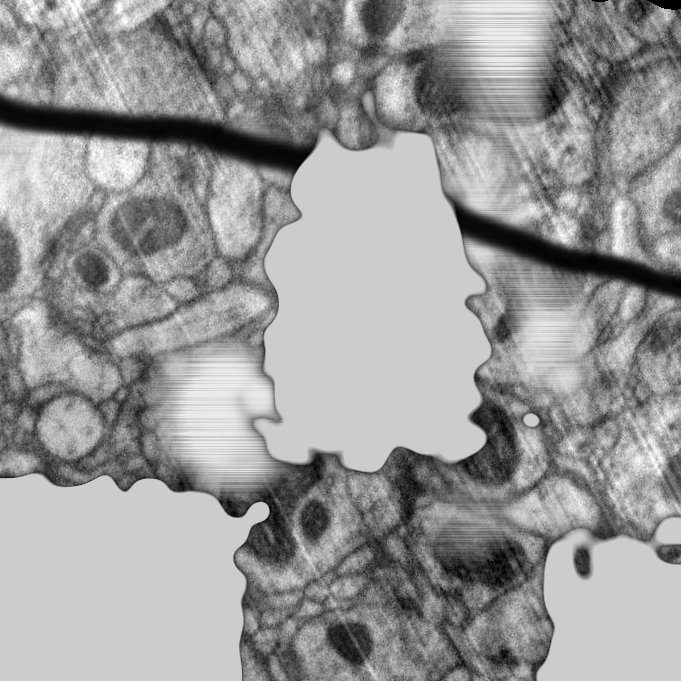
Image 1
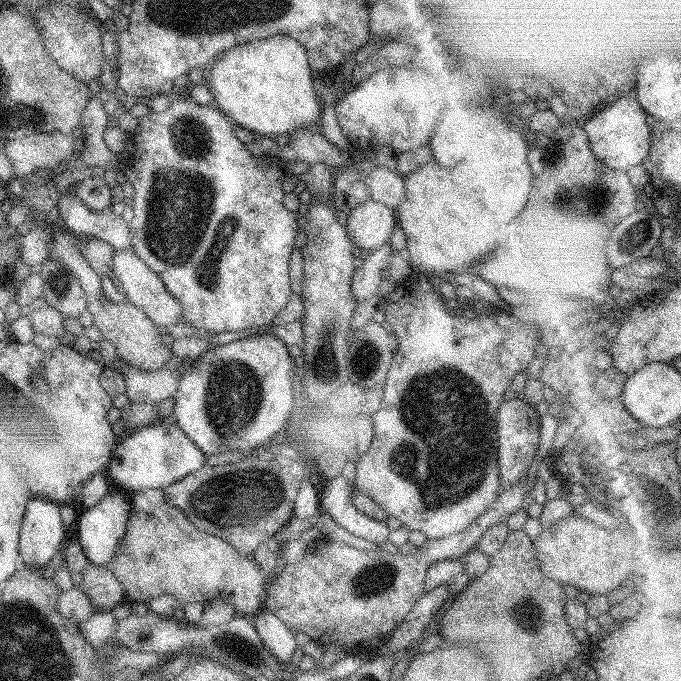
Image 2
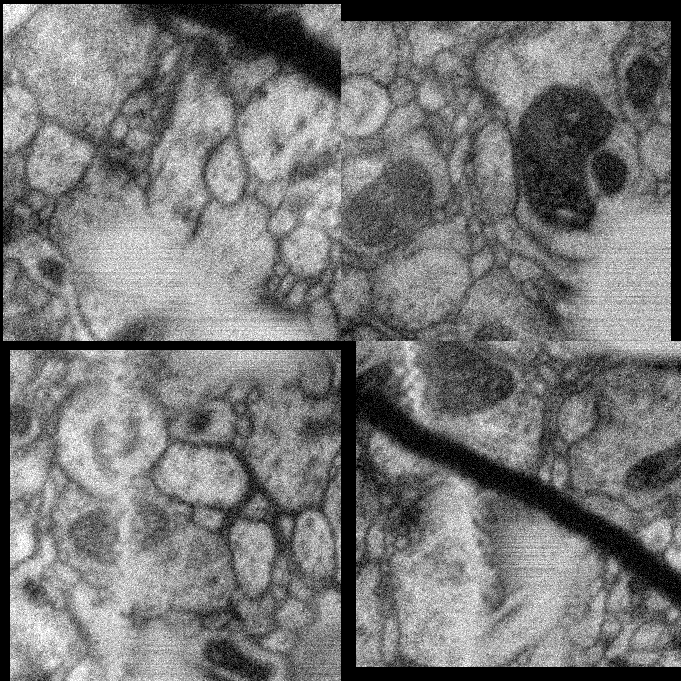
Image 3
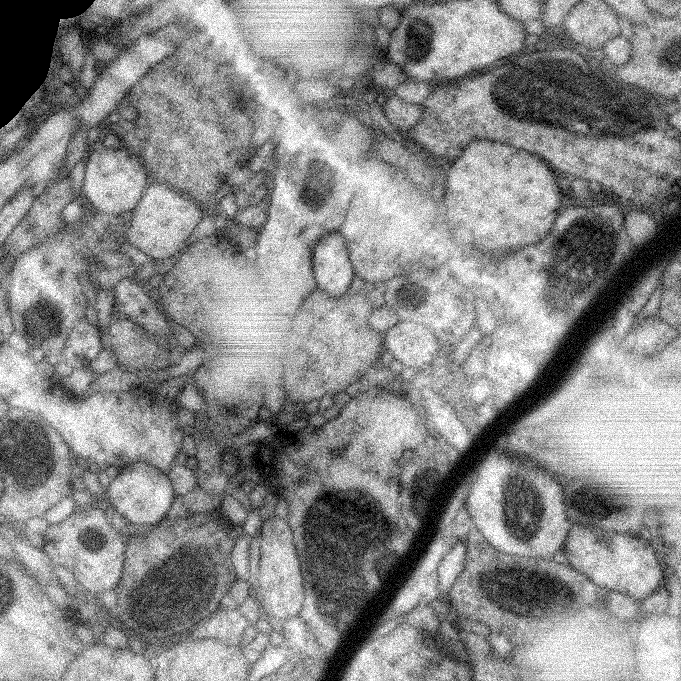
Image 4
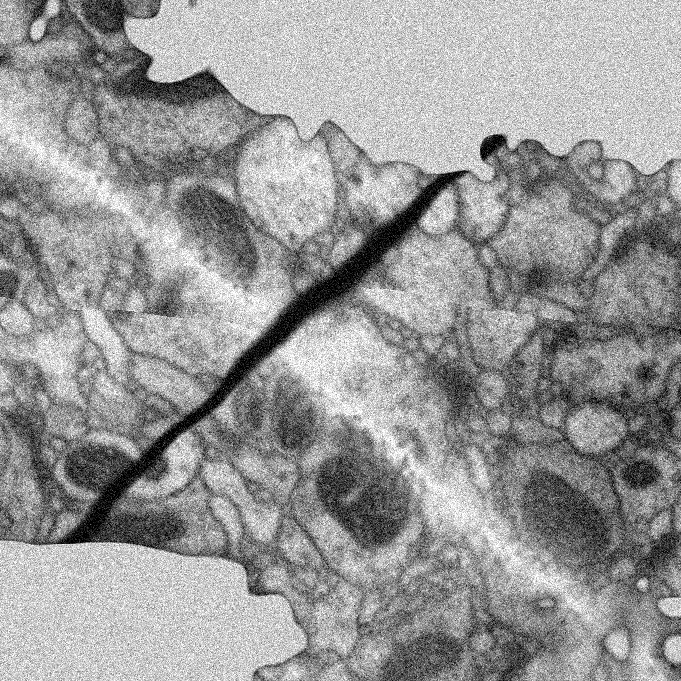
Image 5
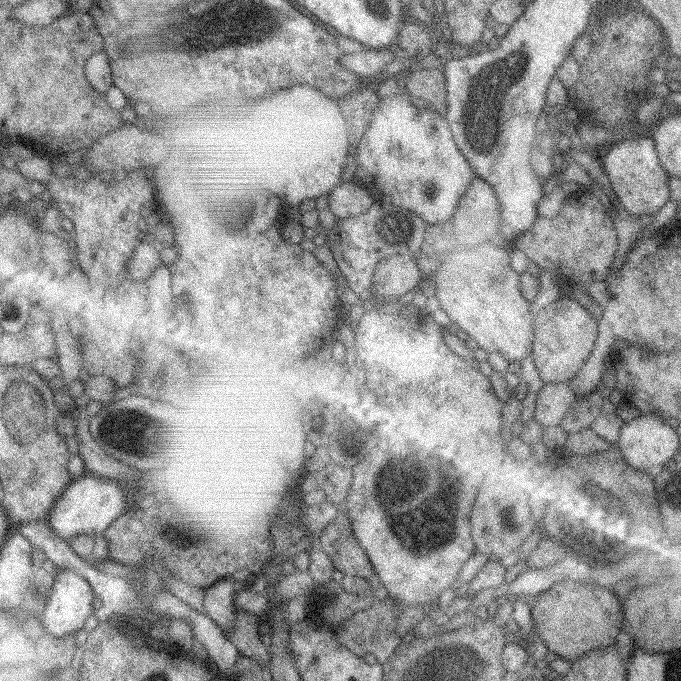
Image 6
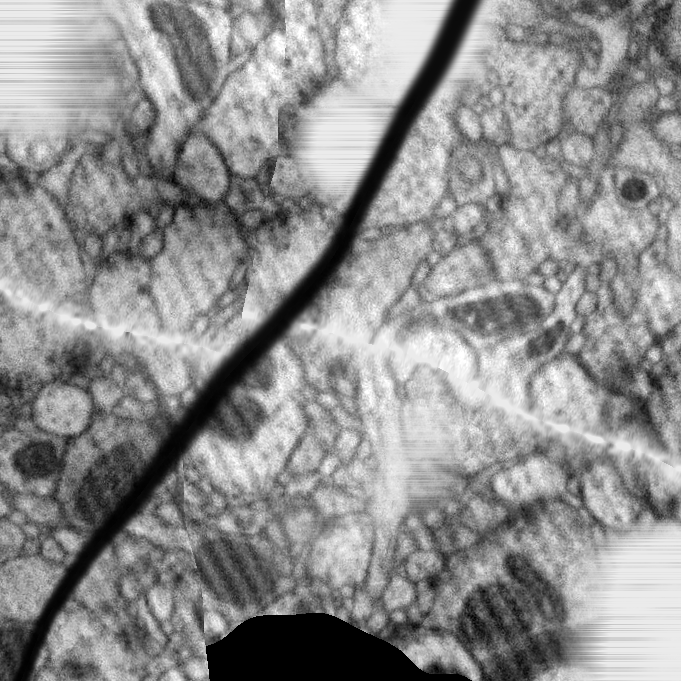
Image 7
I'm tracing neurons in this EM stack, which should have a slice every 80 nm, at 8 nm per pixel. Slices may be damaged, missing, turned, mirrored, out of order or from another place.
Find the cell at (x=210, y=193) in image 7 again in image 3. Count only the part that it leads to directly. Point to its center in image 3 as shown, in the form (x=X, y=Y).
(x=227, y=177)

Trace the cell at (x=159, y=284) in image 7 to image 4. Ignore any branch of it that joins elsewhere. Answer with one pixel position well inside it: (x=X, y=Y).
(x=329, y=345)

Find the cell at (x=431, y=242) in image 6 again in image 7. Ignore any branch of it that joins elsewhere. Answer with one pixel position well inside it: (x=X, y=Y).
(x=245, y=195)

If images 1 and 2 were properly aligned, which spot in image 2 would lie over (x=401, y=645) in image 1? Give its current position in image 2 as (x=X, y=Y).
(x=316, y=587)

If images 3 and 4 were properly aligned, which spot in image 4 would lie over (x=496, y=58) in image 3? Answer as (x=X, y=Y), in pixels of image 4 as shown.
(x=279, y=452)

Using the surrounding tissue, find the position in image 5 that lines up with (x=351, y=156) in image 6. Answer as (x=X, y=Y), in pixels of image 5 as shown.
(x=347, y=194)

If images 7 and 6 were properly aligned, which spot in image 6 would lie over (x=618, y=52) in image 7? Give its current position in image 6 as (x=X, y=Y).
(x=28, y=191)

